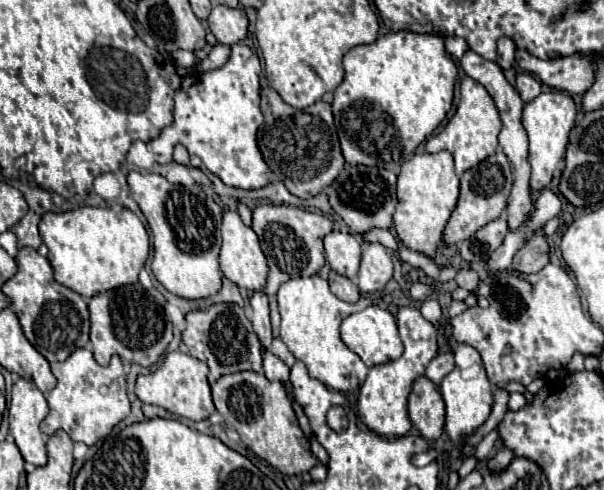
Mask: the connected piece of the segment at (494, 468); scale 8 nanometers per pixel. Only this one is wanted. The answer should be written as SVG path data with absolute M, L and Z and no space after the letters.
M501 448L501 450L487 462L487 470L493 472L493 474L499 474L499 472L503 472L503 470L509 466L511 460L513 460L513 452Z

